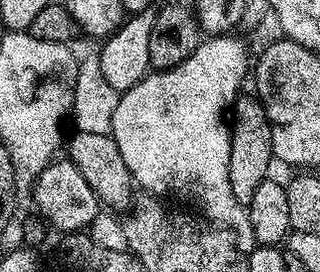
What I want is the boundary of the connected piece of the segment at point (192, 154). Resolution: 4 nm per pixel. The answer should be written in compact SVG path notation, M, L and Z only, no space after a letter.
M213 35L202 40L195 55L179 63L179 67L150 72L130 89L122 92L115 108L111 136L119 147L119 155L123 155L123 163L127 163L127 171L131 171L134 182L140 188L142 185L146 194L165 199L170 193L181 201L190 201L194 205L190 206L206 221L228 229L237 240L238 249L248 255L253 252L255 242L246 206L240 205L235 195L231 195L231 143L227 114L242 92L241 84L245 81L245 72L248 69L250 72L251 69L251 57L249 61L244 43L233 36L237 35Z

